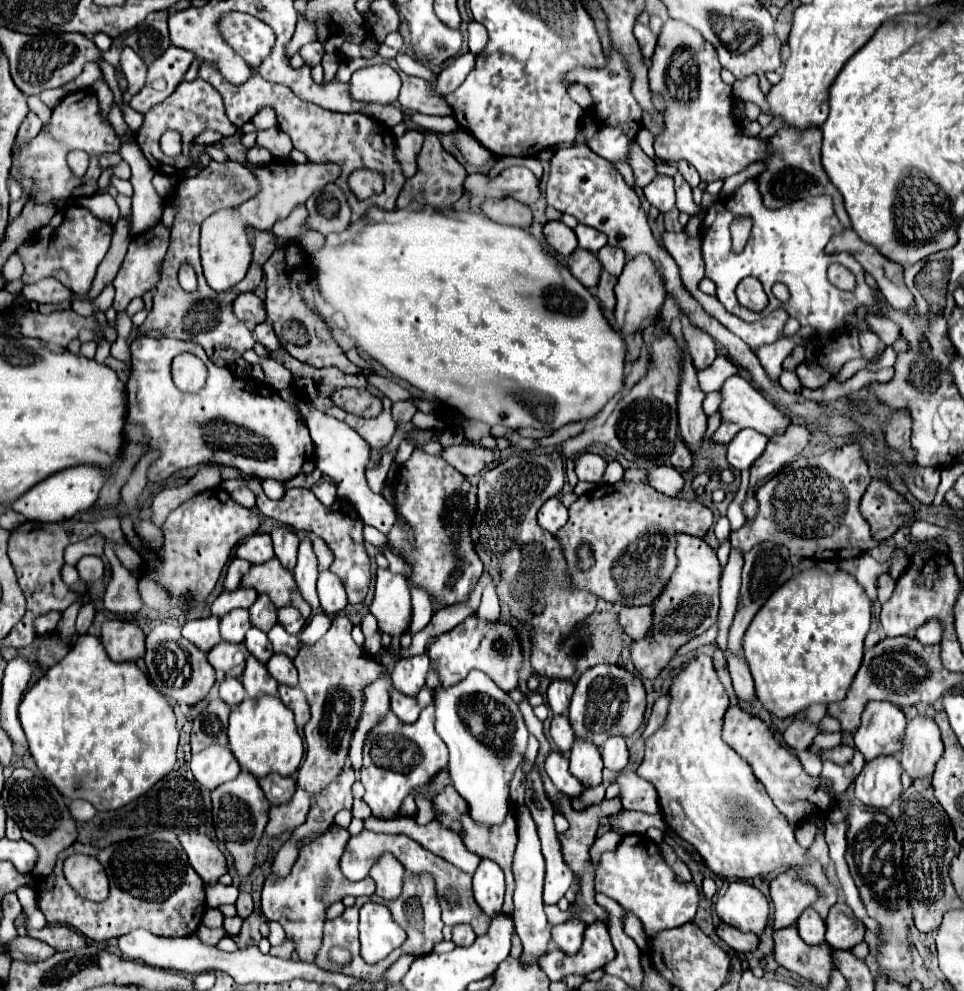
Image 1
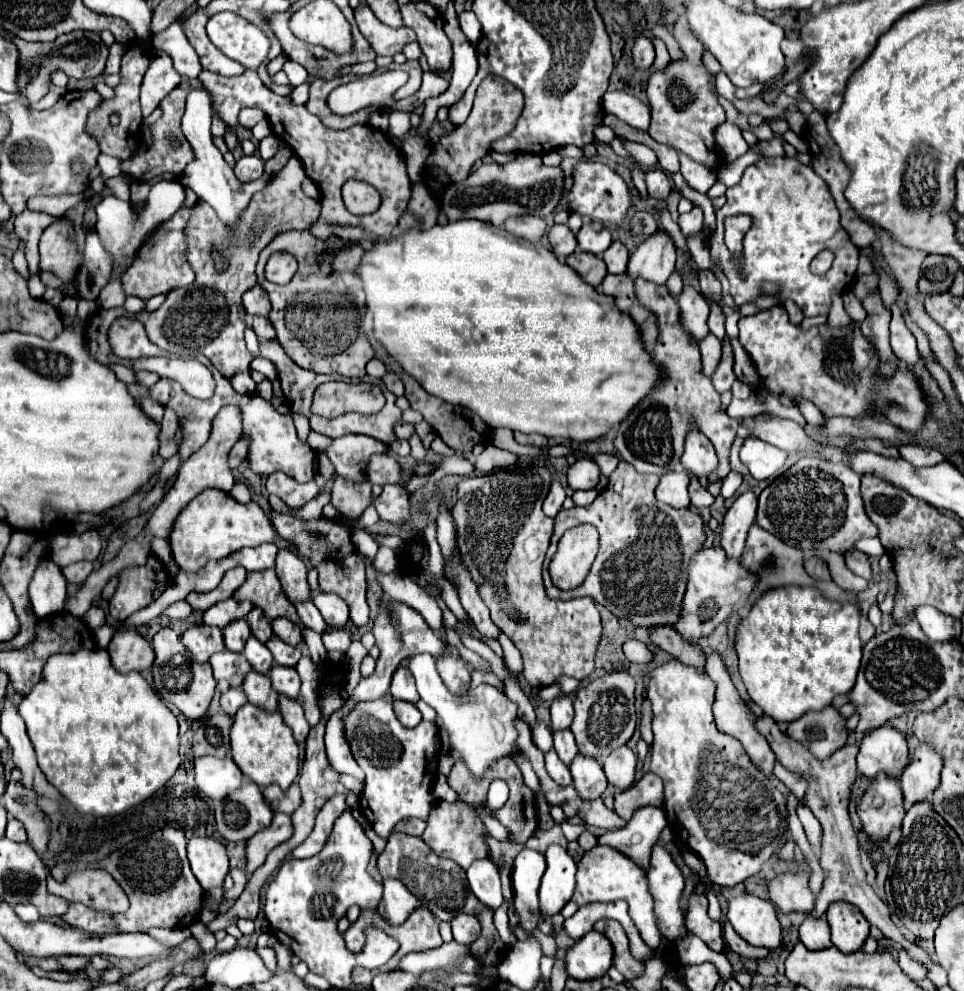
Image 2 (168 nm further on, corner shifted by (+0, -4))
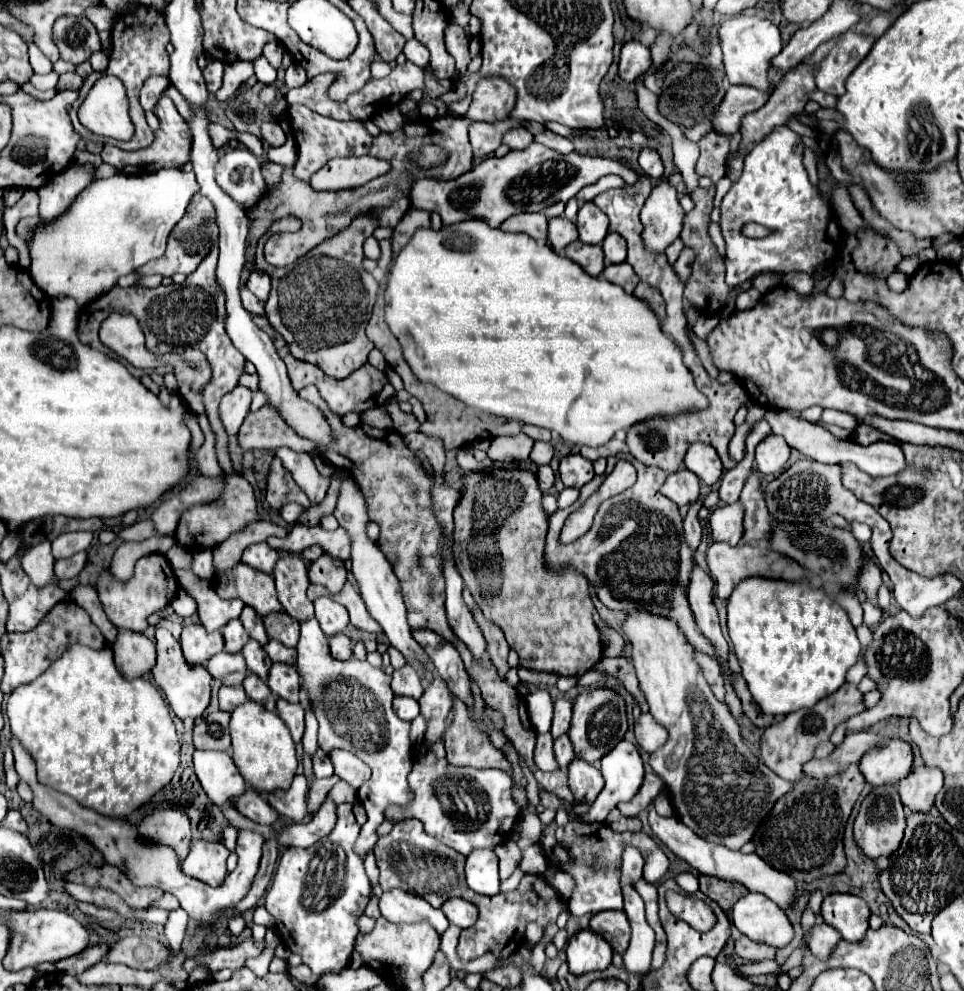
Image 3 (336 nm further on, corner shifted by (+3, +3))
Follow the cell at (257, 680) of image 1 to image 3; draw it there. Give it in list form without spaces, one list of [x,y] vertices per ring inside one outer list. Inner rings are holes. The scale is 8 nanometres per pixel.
[[[248,675],[244,679],[244,689],[246,689],[246,695],[256,701],[256,703],[262,703],[268,711],[276,711],[276,695],[272,695],[272,691],[268,691],[268,685],[256,677],[256,675]]]

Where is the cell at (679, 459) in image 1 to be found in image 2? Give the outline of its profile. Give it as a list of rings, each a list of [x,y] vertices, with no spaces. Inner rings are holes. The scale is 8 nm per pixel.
[[[691,476],[689,494],[691,494],[691,506],[695,506],[695,508],[709,508],[715,502],[715,498],[699,484],[699,480],[695,476]]]

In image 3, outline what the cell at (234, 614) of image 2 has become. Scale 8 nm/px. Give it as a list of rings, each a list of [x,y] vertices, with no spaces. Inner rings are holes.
[[[174,571],[178,577],[180,587],[184,587],[198,603],[198,615],[200,623],[206,627],[206,631],[222,629],[230,619],[238,619],[242,613],[244,603],[240,599],[220,599],[216,591],[212,589],[210,581],[202,581],[192,571]]]

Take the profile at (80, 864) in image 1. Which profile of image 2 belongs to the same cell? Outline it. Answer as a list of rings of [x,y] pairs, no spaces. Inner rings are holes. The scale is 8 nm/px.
[[[105,870],[73,872],[61,884],[47,876],[47,888],[55,896],[63,896],[69,902],[81,902],[93,910],[125,912],[129,906],[123,888]]]

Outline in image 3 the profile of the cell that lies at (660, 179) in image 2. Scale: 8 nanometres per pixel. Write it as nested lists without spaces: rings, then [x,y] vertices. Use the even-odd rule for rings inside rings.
[[[642,149],[640,157],[638,157],[638,165],[640,165],[640,171],[644,175],[648,175],[650,179],[660,179],[664,173],[662,159],[660,159],[658,151],[654,151],[654,149]]]

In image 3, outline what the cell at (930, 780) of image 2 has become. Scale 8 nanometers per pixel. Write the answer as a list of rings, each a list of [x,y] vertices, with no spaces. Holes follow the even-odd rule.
[[[926,765],[914,767],[908,777],[898,783],[898,793],[904,807],[910,811],[930,811],[936,793],[942,789],[944,775],[940,769],[930,769]]]

